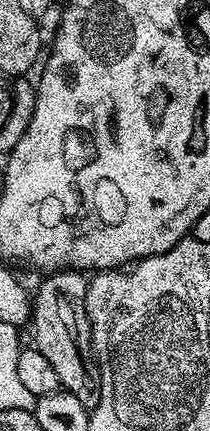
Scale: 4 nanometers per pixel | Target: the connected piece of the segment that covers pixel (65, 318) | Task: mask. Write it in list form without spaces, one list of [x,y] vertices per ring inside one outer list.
[[[59,270],[46,278],[32,294],[33,349],[44,352],[48,364],[56,371],[59,387],[74,394],[88,411],[94,411],[100,400],[101,376],[94,356],[92,332],[86,311],[88,278],[77,270]]]

